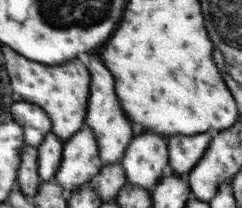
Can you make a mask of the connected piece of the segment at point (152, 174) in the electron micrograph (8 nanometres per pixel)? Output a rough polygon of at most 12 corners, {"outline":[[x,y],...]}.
{"outline":[[138,133],[122,160],[132,185],[154,190],[171,170],[170,142]]}

